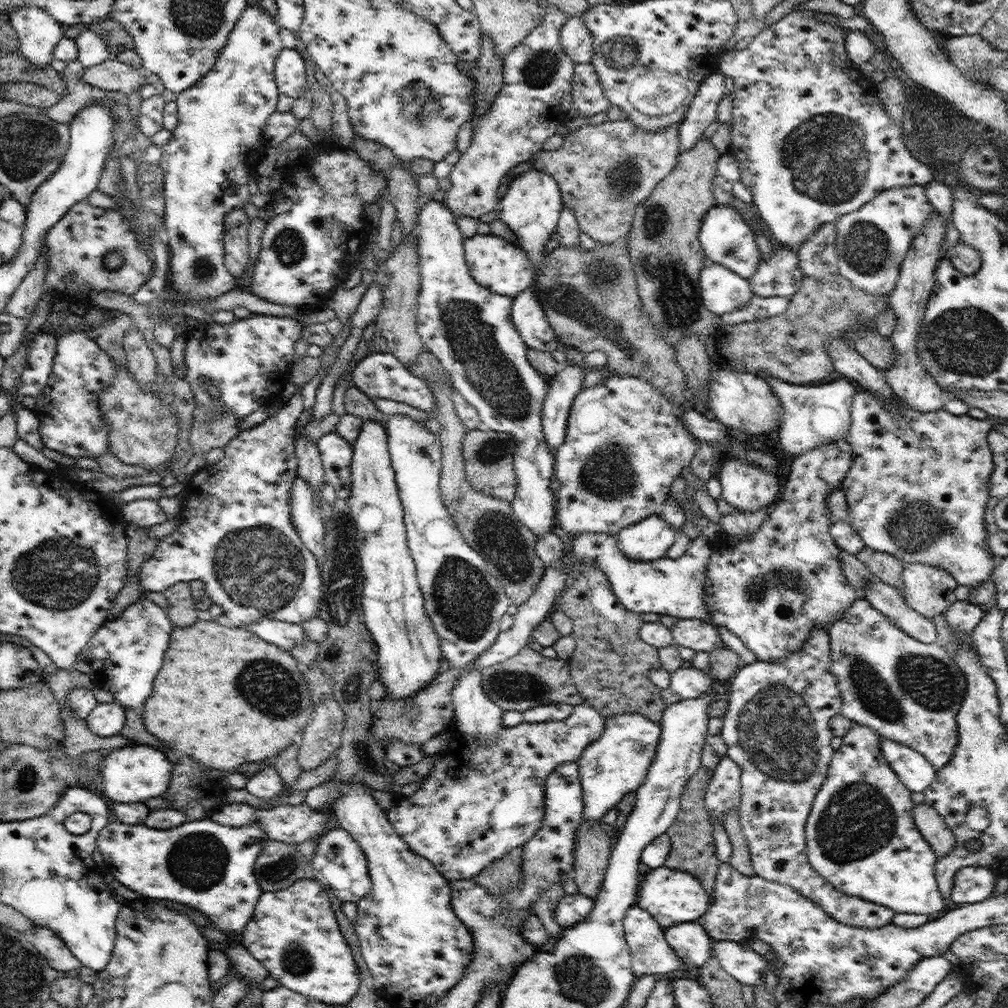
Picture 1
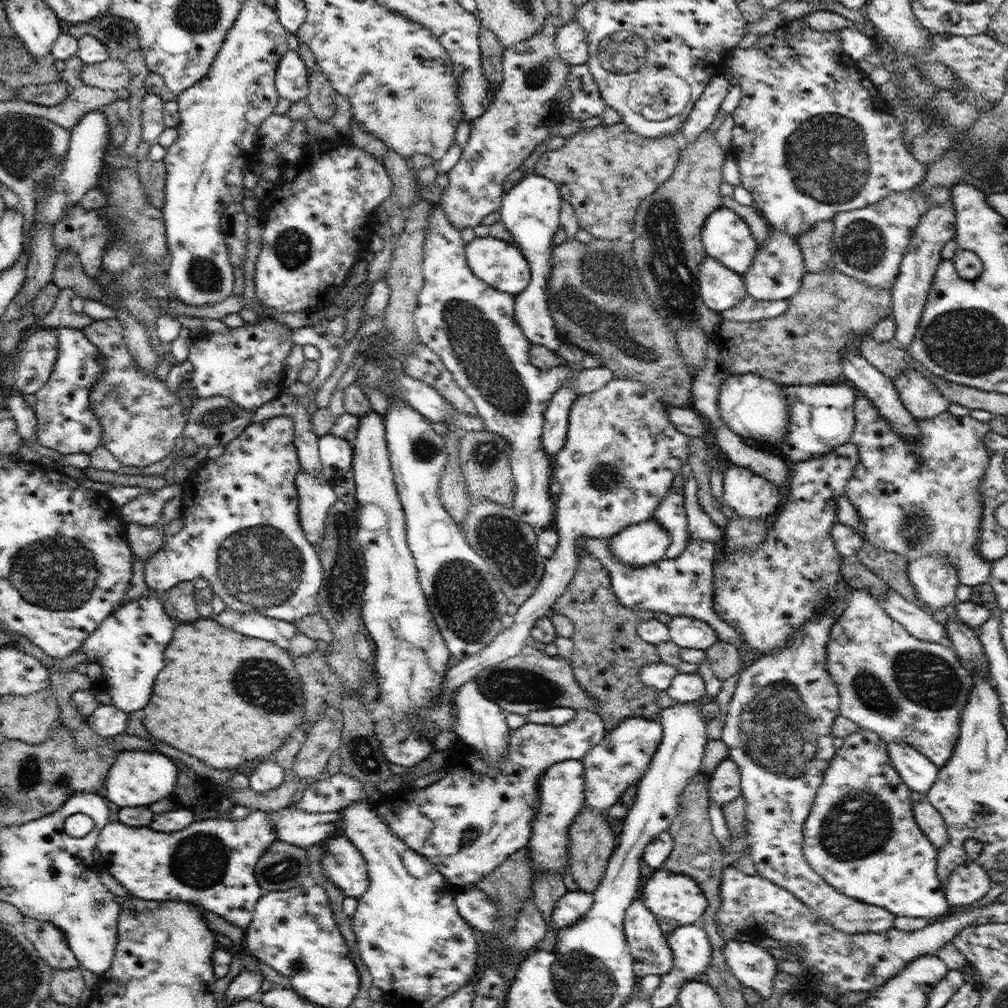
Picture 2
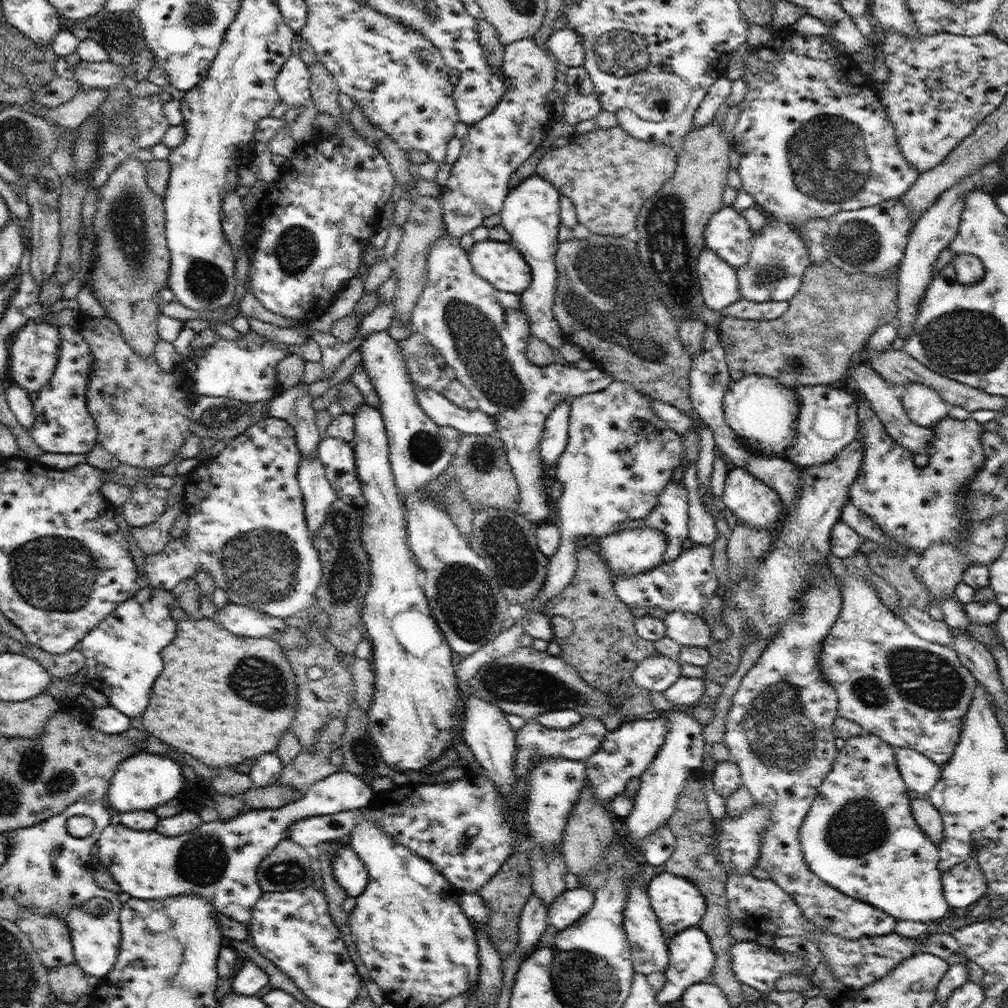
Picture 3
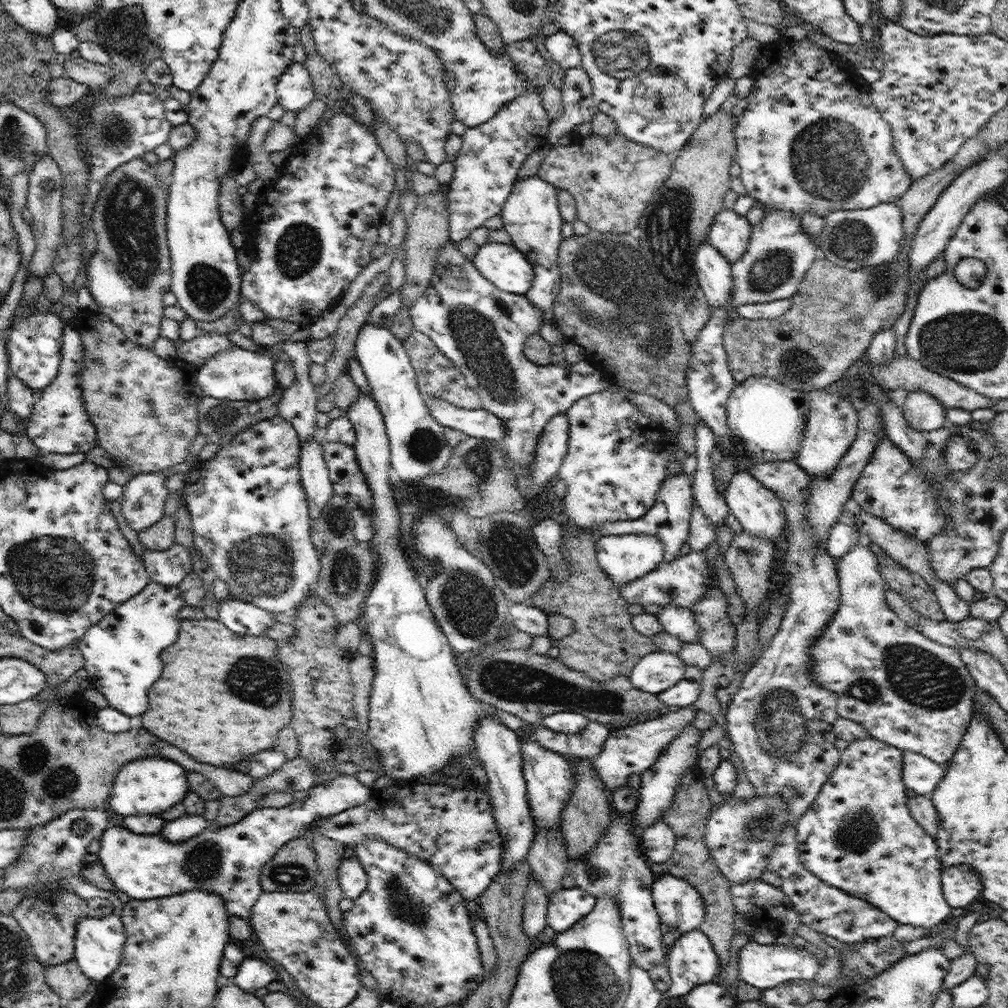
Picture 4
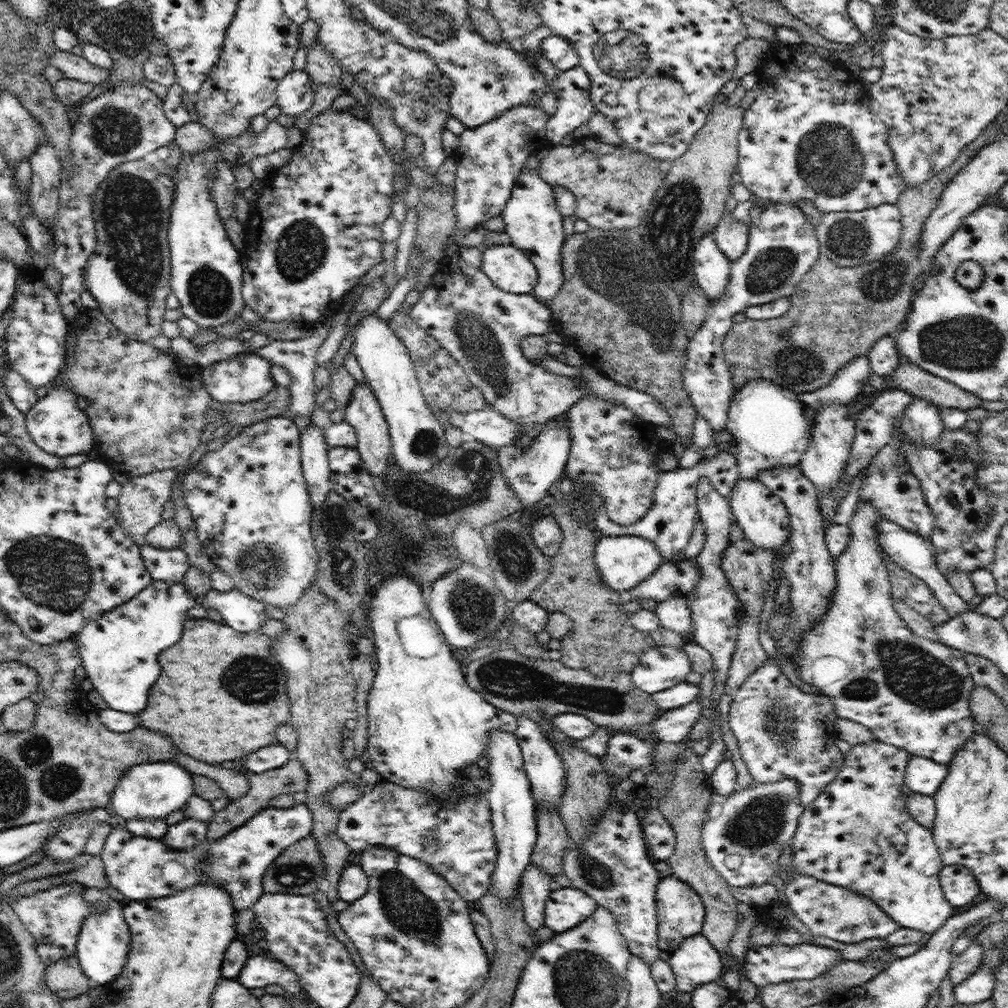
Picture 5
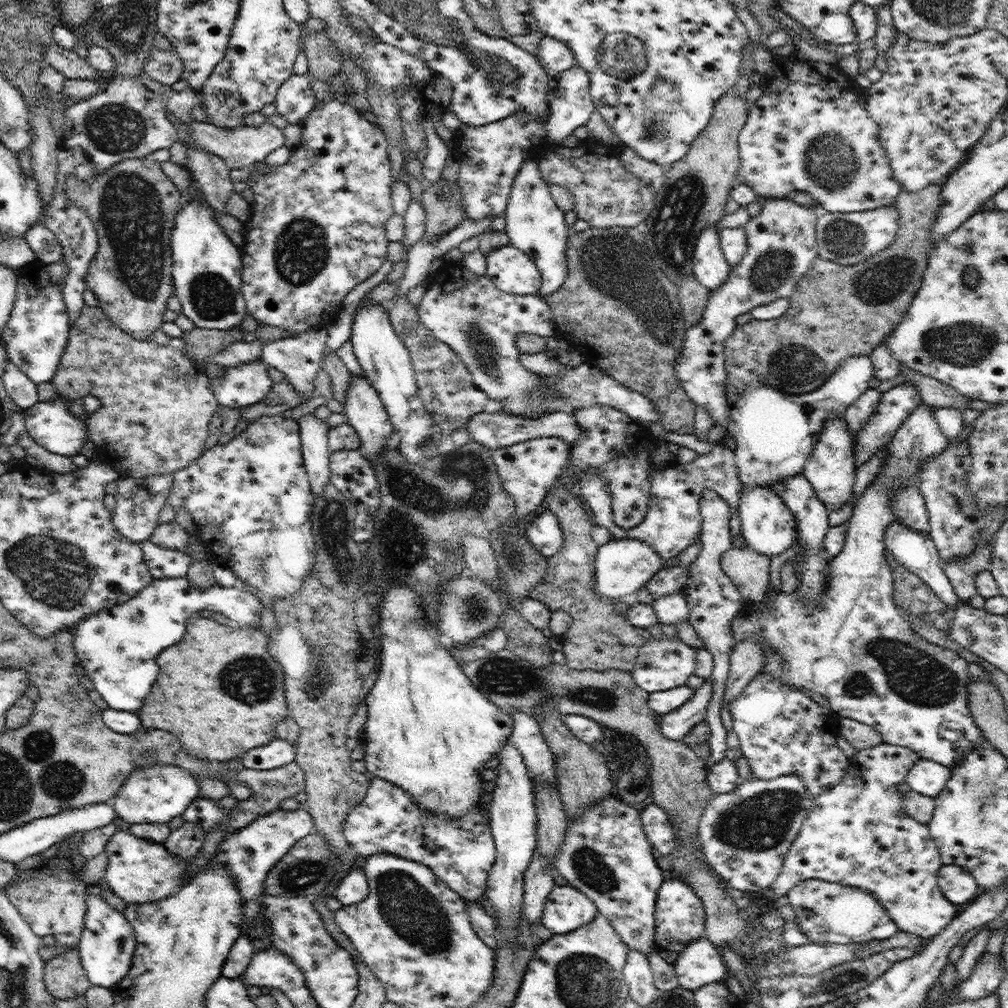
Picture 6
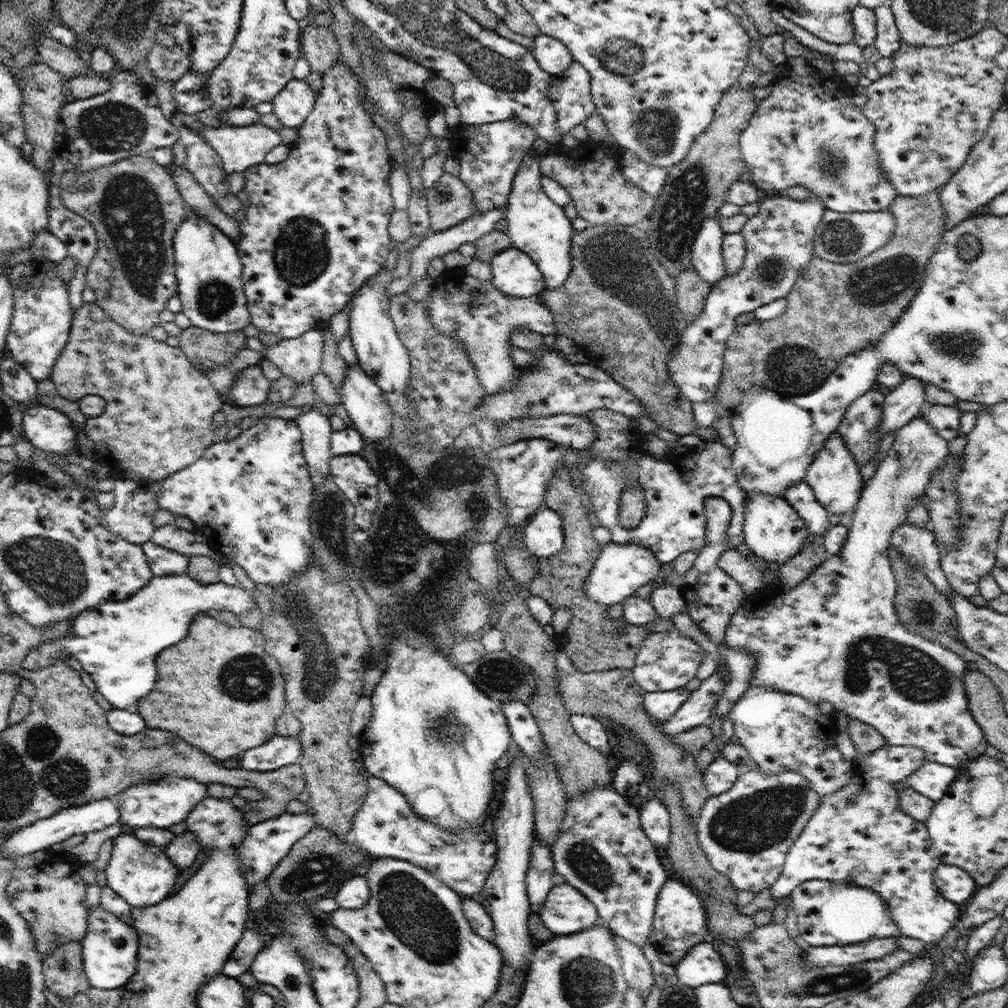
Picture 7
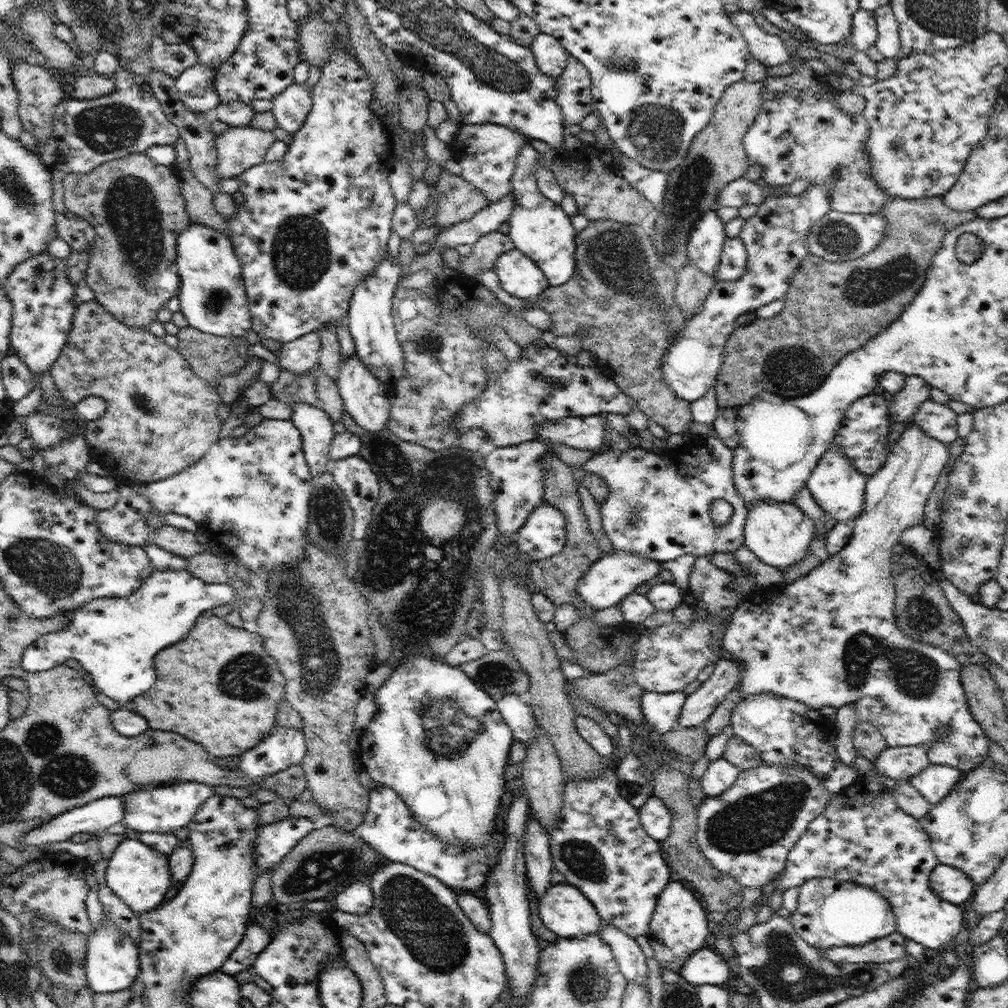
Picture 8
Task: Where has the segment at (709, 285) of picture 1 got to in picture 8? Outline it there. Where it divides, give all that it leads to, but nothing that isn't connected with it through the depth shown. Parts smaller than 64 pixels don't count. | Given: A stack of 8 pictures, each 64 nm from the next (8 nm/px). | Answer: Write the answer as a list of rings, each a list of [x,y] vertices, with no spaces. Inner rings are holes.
[[[717,211],[705,212],[694,225],[687,244],[690,264],[696,265],[703,273],[715,278],[721,261],[721,252],[726,240],[725,224]]]

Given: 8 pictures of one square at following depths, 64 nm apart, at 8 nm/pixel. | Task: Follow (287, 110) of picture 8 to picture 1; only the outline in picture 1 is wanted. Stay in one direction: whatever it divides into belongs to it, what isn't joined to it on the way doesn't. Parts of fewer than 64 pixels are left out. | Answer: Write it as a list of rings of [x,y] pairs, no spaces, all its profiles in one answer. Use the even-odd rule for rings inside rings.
[[[287,44],[275,62],[275,81],[280,95],[290,99],[305,97],[307,67],[292,44]]]

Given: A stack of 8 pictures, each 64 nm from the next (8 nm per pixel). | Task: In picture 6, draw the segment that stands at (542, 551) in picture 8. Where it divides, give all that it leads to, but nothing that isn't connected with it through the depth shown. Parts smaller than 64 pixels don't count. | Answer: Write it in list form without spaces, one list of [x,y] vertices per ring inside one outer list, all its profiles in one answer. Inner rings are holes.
[[[548,509],[537,516],[525,534],[530,544],[544,557],[554,556],[562,548],[563,530],[558,517]]]

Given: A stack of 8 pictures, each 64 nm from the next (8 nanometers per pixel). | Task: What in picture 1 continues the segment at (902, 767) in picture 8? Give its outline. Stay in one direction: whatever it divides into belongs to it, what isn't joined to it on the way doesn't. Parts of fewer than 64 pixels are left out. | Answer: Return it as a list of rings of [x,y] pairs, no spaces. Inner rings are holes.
[[[855,722],[849,732],[842,737],[841,746],[834,751],[831,758],[830,766],[826,774],[826,779],[818,795],[814,800],[810,815],[805,825],[806,847],[808,852],[808,860],[812,865],[812,868],[834,885],[839,891],[850,896],[856,896],[862,900],[868,902],[874,902],[881,906],[886,906],[888,909],[894,910],[895,913],[907,913],[907,914],[926,914],[928,917],[934,918],[946,911],[946,902],[944,897],[937,888],[937,880],[935,873],[935,864],[937,861],[934,850],[930,848],[928,842],[924,840],[922,834],[917,829],[915,821],[913,820],[914,804],[911,800],[911,791],[900,782],[898,776],[894,774],[894,770],[891,770],[890,763],[883,756],[880,741],[881,736],[875,730],[862,726]]]

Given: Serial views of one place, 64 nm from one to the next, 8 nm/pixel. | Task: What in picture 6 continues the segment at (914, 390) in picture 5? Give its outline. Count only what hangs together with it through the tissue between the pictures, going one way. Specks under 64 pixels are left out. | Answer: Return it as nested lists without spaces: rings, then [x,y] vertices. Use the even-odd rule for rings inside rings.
[[[912,371],[907,376],[906,383],[912,383],[918,389],[923,404],[932,408],[952,407],[963,411],[968,408],[968,403],[972,400],[960,394],[953,386],[948,386],[926,375]]]

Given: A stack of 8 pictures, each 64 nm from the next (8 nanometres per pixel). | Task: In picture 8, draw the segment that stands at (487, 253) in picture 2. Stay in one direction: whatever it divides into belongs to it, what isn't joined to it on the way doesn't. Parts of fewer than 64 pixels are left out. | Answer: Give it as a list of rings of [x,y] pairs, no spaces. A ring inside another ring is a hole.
[[[516,248],[501,254],[494,270],[502,290],[522,300],[535,301],[549,287],[546,275],[539,266]]]

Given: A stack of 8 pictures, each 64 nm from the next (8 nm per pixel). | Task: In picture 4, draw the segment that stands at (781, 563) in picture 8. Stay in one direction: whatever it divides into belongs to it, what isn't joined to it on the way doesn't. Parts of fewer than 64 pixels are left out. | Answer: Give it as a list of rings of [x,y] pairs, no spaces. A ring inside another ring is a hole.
[[[740,469],[734,478],[731,478],[724,492],[729,512],[740,522],[743,530],[754,536],[766,540],[776,540],[780,534],[788,533],[786,513],[781,505],[781,500],[774,494],[773,490],[766,488],[756,477],[747,470]]]

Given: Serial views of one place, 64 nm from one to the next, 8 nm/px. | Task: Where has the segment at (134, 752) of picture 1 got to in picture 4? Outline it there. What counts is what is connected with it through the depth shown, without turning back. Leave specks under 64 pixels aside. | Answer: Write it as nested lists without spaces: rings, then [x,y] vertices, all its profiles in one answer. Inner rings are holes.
[[[136,758],[118,772],[106,805],[122,818],[132,815],[159,815],[183,802],[189,792],[186,770],[164,758]]]

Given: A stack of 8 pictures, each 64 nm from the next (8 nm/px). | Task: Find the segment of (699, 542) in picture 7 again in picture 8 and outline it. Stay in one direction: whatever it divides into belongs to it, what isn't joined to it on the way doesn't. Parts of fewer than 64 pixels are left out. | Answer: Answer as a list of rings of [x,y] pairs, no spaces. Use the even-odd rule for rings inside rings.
[[[699,436],[676,450],[666,449],[657,454],[642,447],[625,451],[603,450],[586,461],[583,467],[589,478],[602,478],[608,484],[608,498],[598,504],[603,529],[615,549],[629,550],[661,563],[684,554],[700,557],[711,552],[735,552],[743,545],[748,507],[735,487],[733,458],[733,449],[717,437]],[[717,498],[727,500],[733,506],[730,520],[720,526],[710,516],[711,502]]]

